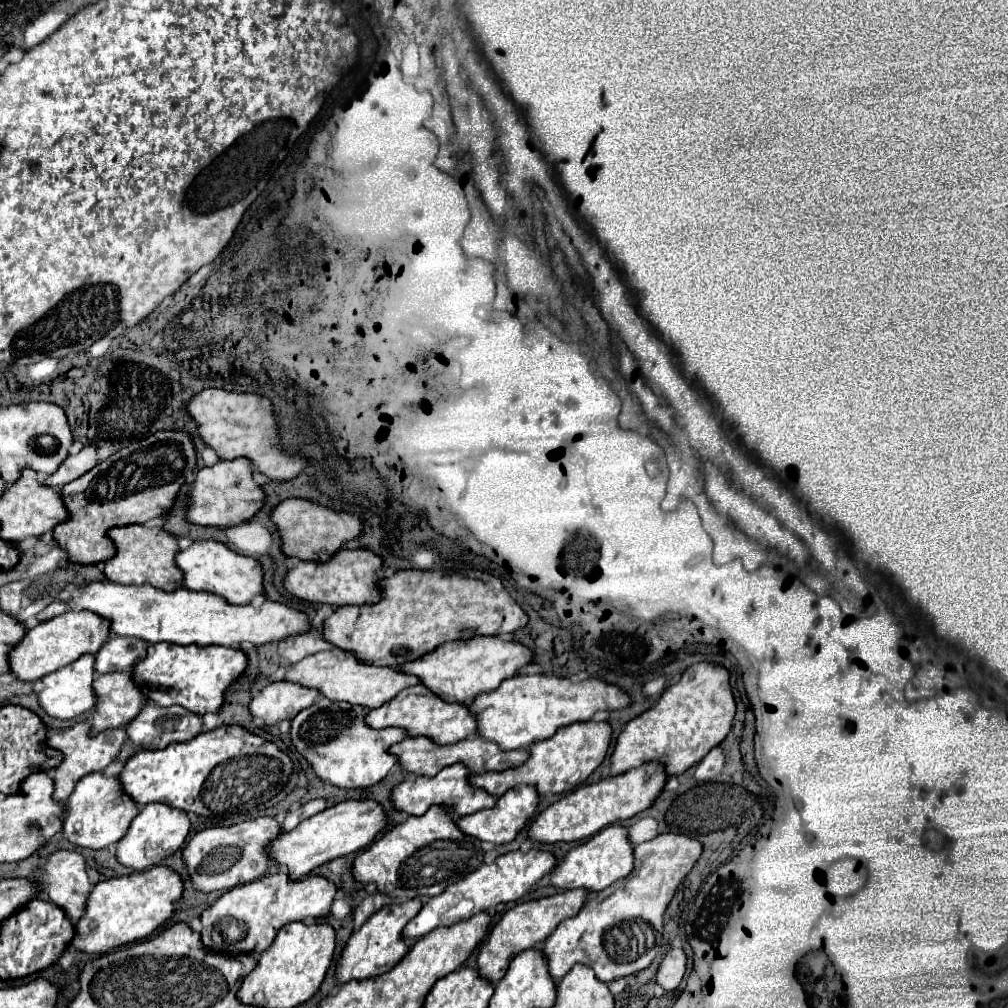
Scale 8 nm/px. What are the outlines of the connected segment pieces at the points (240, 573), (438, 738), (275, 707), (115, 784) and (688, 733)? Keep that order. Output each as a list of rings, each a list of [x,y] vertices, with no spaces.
[[[194,541],[188,549],[178,551],[176,567],[182,571],[182,585],[188,591],[206,591],[224,597],[232,605],[246,605],[256,595],[264,593],[262,565],[252,559],[234,553],[218,541]]]
[[[408,687],[402,693],[398,693],[394,699],[384,703],[378,709],[370,709],[364,717],[368,727],[372,729],[386,729],[386,727],[400,727],[406,729],[410,737],[428,737],[438,745],[458,743],[462,739],[470,739],[476,735],[476,719],[468,711],[466,705],[460,703],[446,703],[438,695],[430,693],[426,687]]]
[[[276,681],[266,685],[260,695],[250,703],[252,719],[264,725],[276,725],[284,719],[294,719],[302,709],[310,707],[320,693],[316,689],[306,689],[290,681]]]
[[[90,773],[82,777],[68,801],[64,801],[64,821],[62,821],[62,835],[70,843],[78,847],[90,847],[90,849],[104,849],[108,845],[116,845],[124,831],[128,831],[128,823],[136,817],[138,805],[124,795],[118,777],[104,777],[102,773]]]
[[[710,663],[692,665],[682,673],[678,683],[662,693],[658,705],[626,723],[610,757],[610,775],[626,773],[646,761],[658,761],[668,775],[680,775],[724,741],[732,727],[734,713],[736,703],[728,671]]]

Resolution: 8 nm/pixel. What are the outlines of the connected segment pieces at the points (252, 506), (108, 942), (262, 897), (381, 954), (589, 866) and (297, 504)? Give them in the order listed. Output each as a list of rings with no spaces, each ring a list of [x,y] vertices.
[[[248,459],[218,461],[212,467],[198,471],[196,481],[188,491],[186,521],[202,527],[230,527],[254,517],[264,501],[264,491],[252,481],[252,463]]]
[[[152,867],[148,871],[126,877],[112,877],[94,885],[88,895],[84,919],[76,923],[76,935],[68,947],[92,955],[102,955],[114,947],[146,939],[158,925],[172,917],[176,899],[182,895],[182,879],[168,867]]]
[[[286,873],[266,875],[246,885],[238,885],[226,891],[212,907],[208,907],[202,915],[202,943],[220,955],[236,955],[236,953],[256,953],[260,955],[264,947],[270,947],[278,929],[290,921],[306,921],[308,917],[324,917],[330,913],[330,905],[334,901],[336,887],[324,877],[304,877],[298,881],[290,881]]]
[[[420,899],[404,901],[400,905],[386,905],[380,911],[376,911],[358,931],[350,935],[346,941],[344,951],[340,953],[340,959],[336,963],[336,983],[348,983],[352,979],[368,979],[376,977],[388,969],[392,969],[406,953],[408,945],[402,939],[402,929],[406,923],[422,909]]]
[[[610,825],[600,833],[592,835],[586,843],[570,849],[564,859],[550,873],[550,885],[558,889],[586,889],[586,891],[602,891],[610,887],[614,881],[624,879],[632,871],[632,845],[628,841],[628,829],[620,825]]]
[[[284,499],[270,515],[276,525],[282,545],[280,551],[302,561],[328,561],[344,541],[356,539],[362,533],[362,521],[350,513],[336,513],[306,499]]]

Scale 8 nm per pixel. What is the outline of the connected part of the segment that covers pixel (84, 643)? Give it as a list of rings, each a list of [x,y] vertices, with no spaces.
[[[72,611],[58,615],[50,621],[38,623],[36,627],[28,629],[24,639],[12,647],[10,655],[10,673],[14,673],[20,681],[38,681],[40,677],[66,667],[68,663],[76,661],[84,653],[96,653],[102,643],[110,637],[108,621],[92,615],[92,611]]]

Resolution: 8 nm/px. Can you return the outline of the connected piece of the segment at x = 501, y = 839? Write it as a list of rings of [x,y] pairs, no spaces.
[[[520,785],[520,787],[514,787],[512,791],[506,791],[502,797],[498,797],[496,805],[492,809],[482,809],[478,813],[460,817],[460,819],[456,819],[456,825],[460,827],[460,831],[464,831],[466,835],[472,835],[480,841],[504,845],[504,843],[510,843],[528,825],[528,821],[536,813],[536,807],[538,807],[536,789],[532,785]]]

